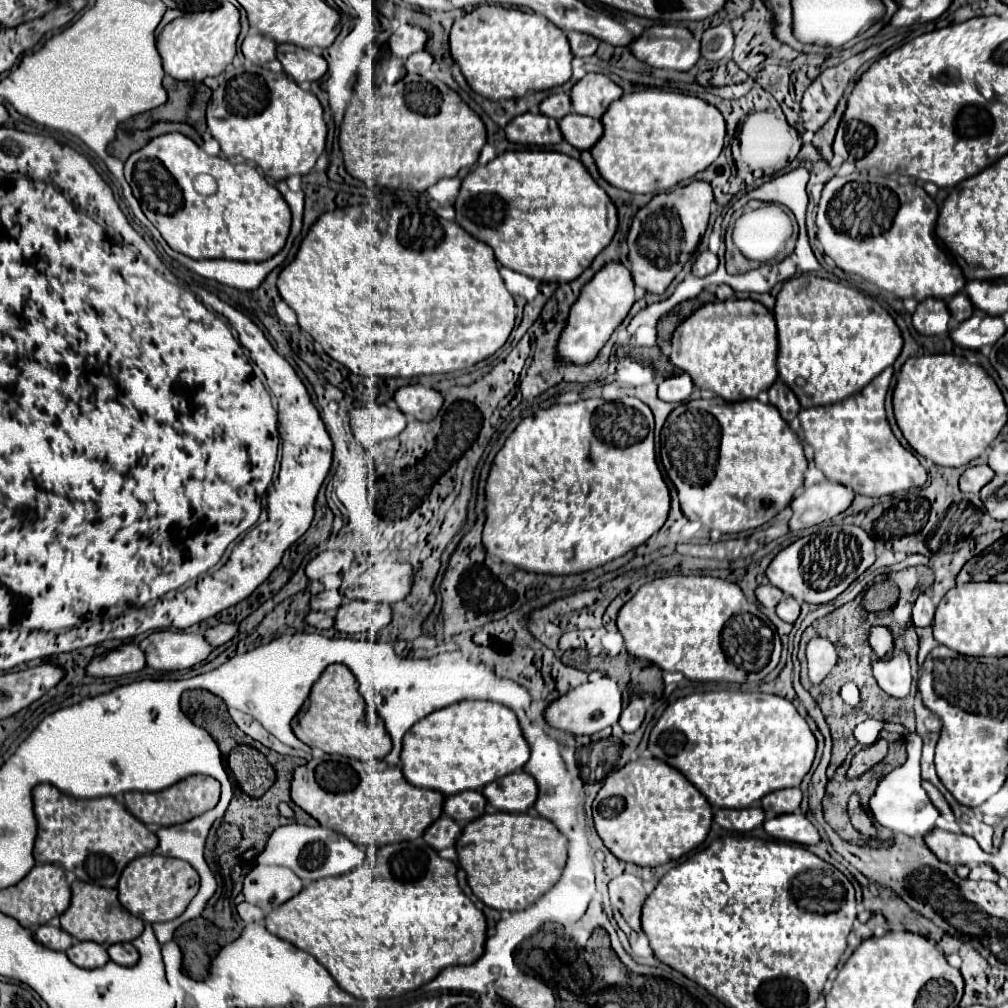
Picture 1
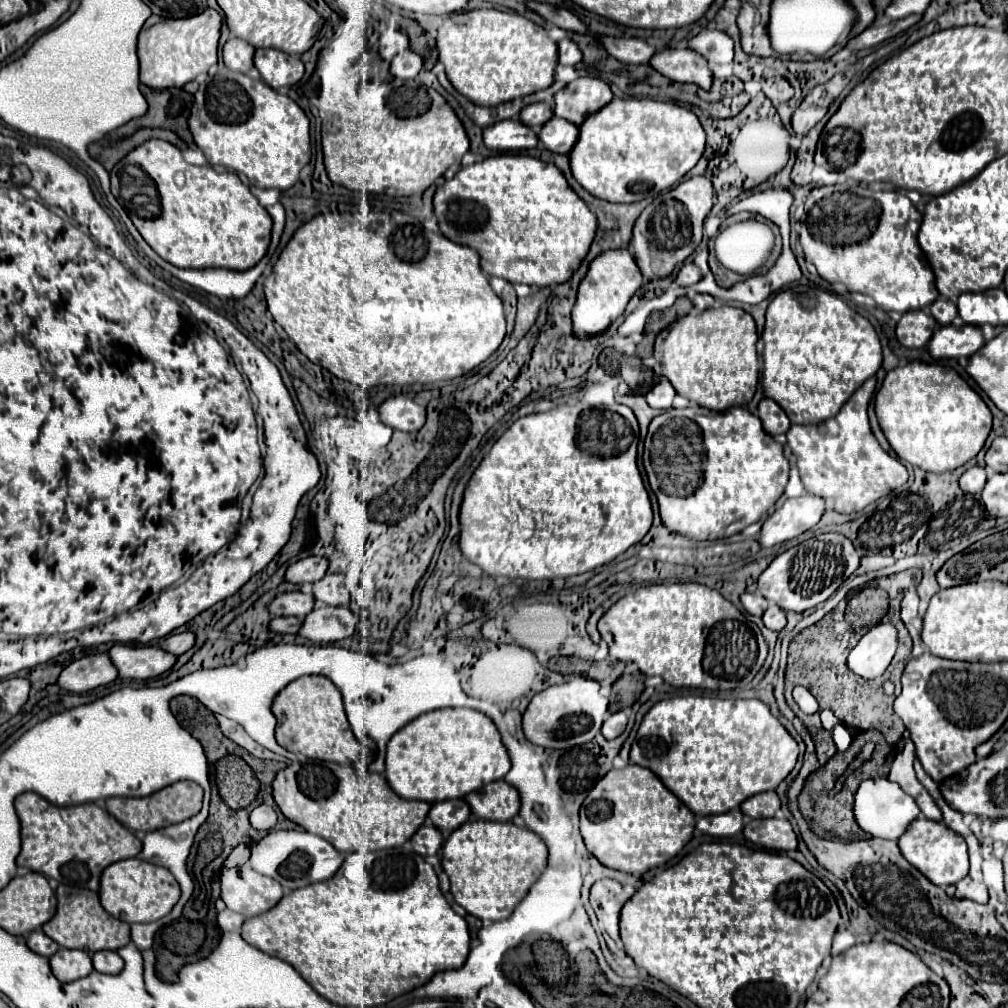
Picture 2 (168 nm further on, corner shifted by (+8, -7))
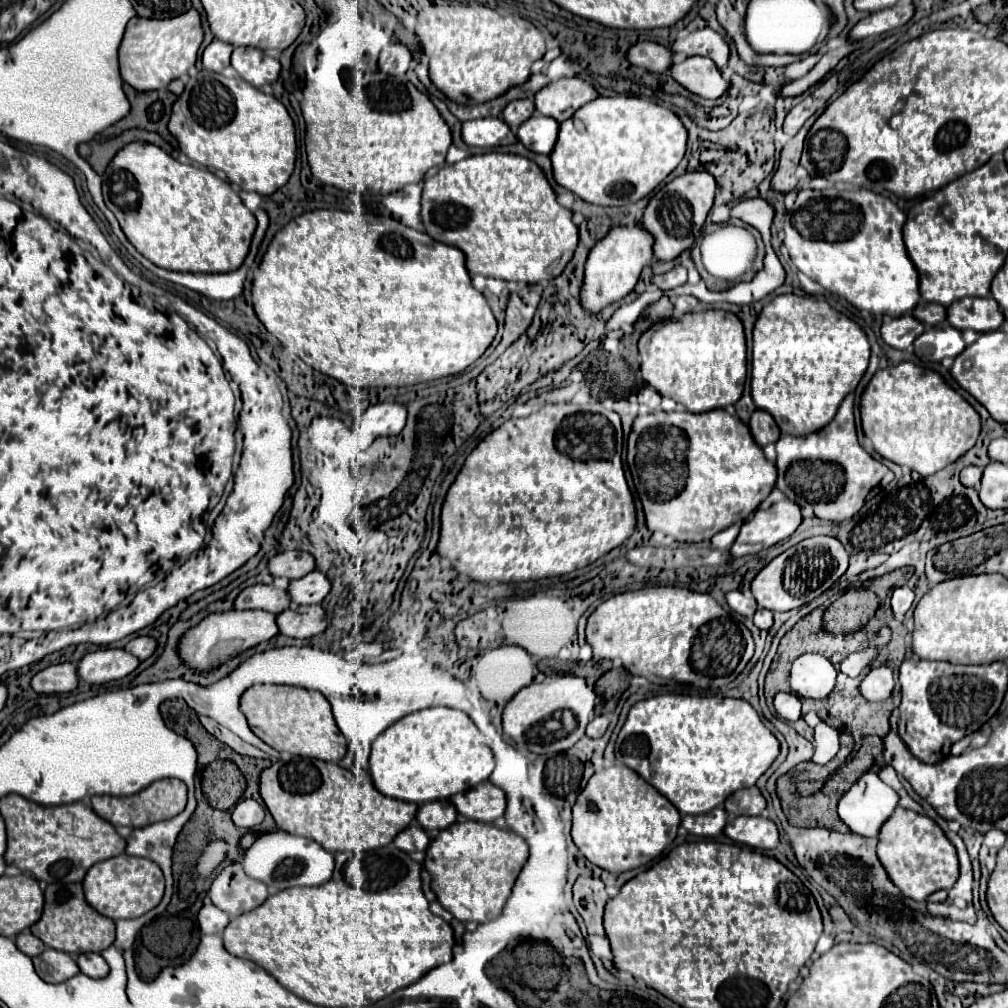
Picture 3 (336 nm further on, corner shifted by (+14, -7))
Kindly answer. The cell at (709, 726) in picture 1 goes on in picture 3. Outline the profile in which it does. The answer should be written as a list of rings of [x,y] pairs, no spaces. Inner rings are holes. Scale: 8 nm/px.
[[[665,693],[651,699],[637,701],[627,715],[625,725],[617,737],[617,757],[663,797],[667,797],[679,813],[701,815],[717,805],[723,805],[729,793],[753,787],[755,781],[779,755],[779,741],[759,721],[757,711],[742,698],[719,697],[716,694],[694,695]]]

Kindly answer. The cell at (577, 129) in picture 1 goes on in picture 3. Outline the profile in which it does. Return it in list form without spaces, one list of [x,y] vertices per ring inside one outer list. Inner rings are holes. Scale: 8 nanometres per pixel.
[[[535,113],[525,121],[525,125],[519,127],[517,139],[533,153],[549,155],[553,151],[553,145],[557,141],[559,123],[553,121],[553,117],[545,117]]]

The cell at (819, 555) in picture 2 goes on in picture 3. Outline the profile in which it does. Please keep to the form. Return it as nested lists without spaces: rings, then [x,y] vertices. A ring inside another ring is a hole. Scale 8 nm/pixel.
[[[827,535],[811,537],[789,547],[785,553],[781,553],[769,565],[765,565],[753,579],[751,593],[755,601],[769,611],[791,611],[795,607],[807,605],[823,591],[827,591],[847,571],[847,561],[849,555],[839,539]],[[809,569],[817,571],[809,573]]]

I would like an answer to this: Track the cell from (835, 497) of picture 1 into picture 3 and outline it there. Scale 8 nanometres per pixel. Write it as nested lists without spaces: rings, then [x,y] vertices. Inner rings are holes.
[[[774,488],[769,496],[759,505],[759,508],[753,513],[753,519],[747,519],[735,539],[735,543],[731,545],[729,553],[733,557],[743,557],[743,555],[755,555],[763,549],[773,547],[775,543],[787,539],[789,535],[795,533],[795,529],[801,525],[801,507],[795,505],[793,501],[789,501],[783,492]]]

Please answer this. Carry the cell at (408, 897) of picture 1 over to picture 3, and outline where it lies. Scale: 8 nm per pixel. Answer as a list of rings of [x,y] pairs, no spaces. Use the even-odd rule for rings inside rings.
[[[393,843],[381,847],[381,849],[375,849],[375,851],[369,851],[369,853],[363,853],[363,873],[365,873],[365,881],[363,885],[355,887],[353,883],[345,881],[345,879],[331,879],[327,881],[325,885],[319,885],[319,887],[289,887],[285,891],[279,891],[271,897],[267,897],[267,901],[263,905],[259,905],[257,909],[249,911],[249,913],[243,913],[239,917],[235,917],[223,931],[223,947],[235,955],[235,957],[241,957],[241,959],[249,959],[253,961],[255,965],[263,967],[267,973],[271,973],[287,991],[295,993],[297,997],[313,1003],[313,1005],[321,1005],[321,1007],[351,1007],[351,1005],[369,1005],[369,1003],[375,1003],[387,995],[391,995],[393,991],[397,989],[403,989],[415,981],[419,981],[427,971],[431,971],[433,967],[439,967],[443,963],[449,963],[453,959],[453,929],[449,927],[449,923],[445,923],[441,917],[433,915],[429,911],[429,903],[423,895],[423,889],[421,889],[421,865],[415,863],[405,851],[397,849]]]

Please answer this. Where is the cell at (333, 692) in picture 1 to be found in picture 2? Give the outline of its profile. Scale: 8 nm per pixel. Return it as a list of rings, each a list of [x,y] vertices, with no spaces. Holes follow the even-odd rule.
[[[307,675],[295,679],[275,701],[277,723],[277,743],[293,753],[303,753],[309,759],[333,761],[341,765],[353,765],[363,759],[363,747],[359,745],[351,723],[345,713],[343,697],[331,679],[323,675]]]

